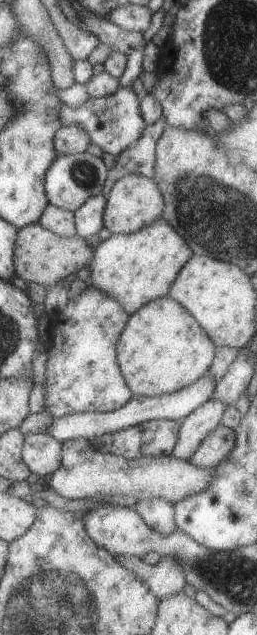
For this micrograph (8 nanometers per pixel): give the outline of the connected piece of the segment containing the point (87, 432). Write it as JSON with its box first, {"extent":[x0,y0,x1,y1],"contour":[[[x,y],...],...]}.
{"extent":[45,373,215,442],"contour":[[[205,373],[192,384],[171,393],[151,397],[133,394],[125,405],[110,412],[71,412],[66,416],[53,418],[52,423],[45,429],[45,434],[60,442],[75,438],[89,441],[97,436],[113,433],[149,420],[180,421],[196,407],[210,399],[214,385],[215,382]]]}

